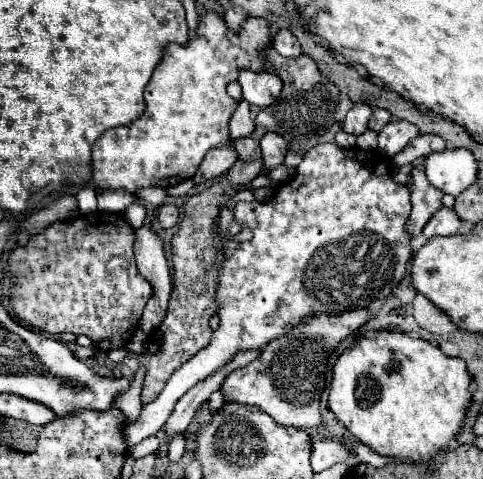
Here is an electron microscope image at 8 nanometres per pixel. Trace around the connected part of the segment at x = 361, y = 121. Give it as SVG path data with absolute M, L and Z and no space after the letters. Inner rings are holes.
M355 103L343 121L343 131L351 133L351 135L361 135L361 131L367 129L371 113L373 111L367 103Z

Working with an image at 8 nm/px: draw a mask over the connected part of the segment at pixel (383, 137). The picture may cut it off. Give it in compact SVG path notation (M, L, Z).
M389 121L383 131L379 133L379 149L381 153L393 157L397 155L407 143L411 143L419 135L417 127L409 121Z

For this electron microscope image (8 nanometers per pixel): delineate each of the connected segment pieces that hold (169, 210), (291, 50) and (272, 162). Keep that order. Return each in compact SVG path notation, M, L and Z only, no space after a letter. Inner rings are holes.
M165 203L165 205L161 205L161 209L157 213L157 219L159 219L163 229L169 229L179 221L179 209L175 205L171 205L171 203Z
M279 31L275 37L273 37L273 47L279 55L287 57L287 59L293 59L293 57L299 57L301 55L301 47L297 43L297 39L293 37L291 31Z
M269 131L269 133L265 133L261 137L259 145L261 145L263 161L265 161L267 167L275 167L275 165L281 165L283 163L283 157L287 153L287 141L281 135Z

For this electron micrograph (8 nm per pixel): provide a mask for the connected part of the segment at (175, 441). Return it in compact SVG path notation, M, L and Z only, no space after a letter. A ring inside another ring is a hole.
M177 433L177 435L173 435L173 439L171 439L169 455L167 455L167 457L169 457L171 463L179 463L181 457L183 457L183 453L185 453L185 435Z

